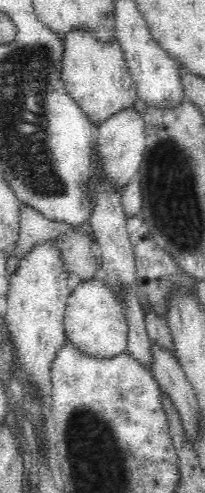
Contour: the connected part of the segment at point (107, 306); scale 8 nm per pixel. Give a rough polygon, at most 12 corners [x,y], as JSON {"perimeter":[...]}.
{"perimeter":[[96,278],[72,284],[67,340],[108,360],[127,352],[122,305]]}

